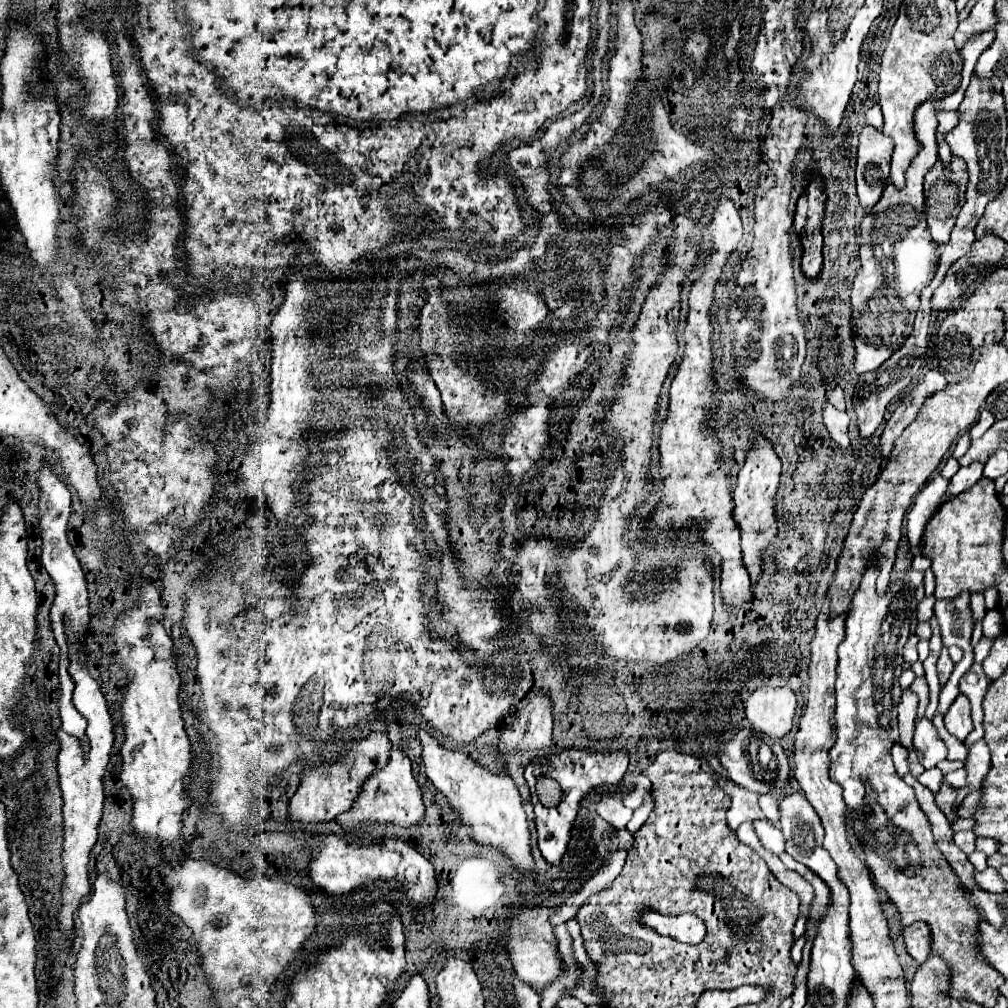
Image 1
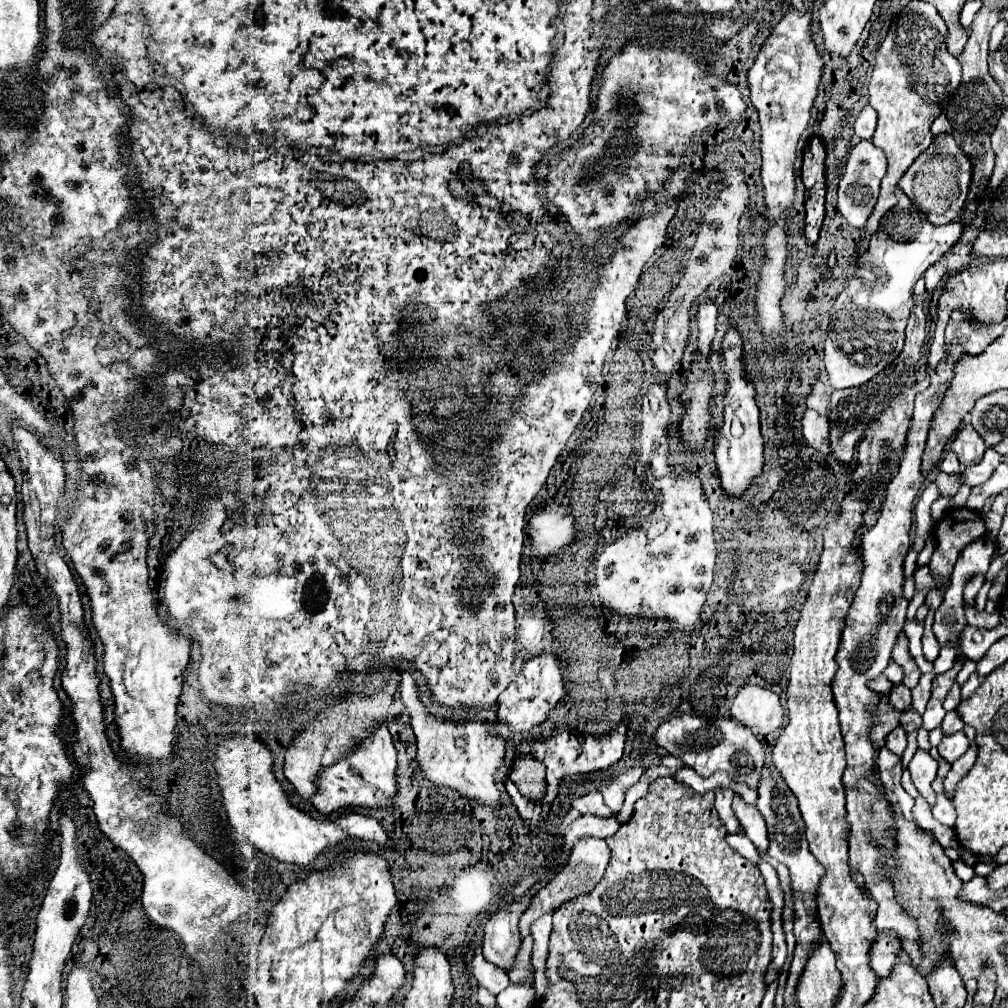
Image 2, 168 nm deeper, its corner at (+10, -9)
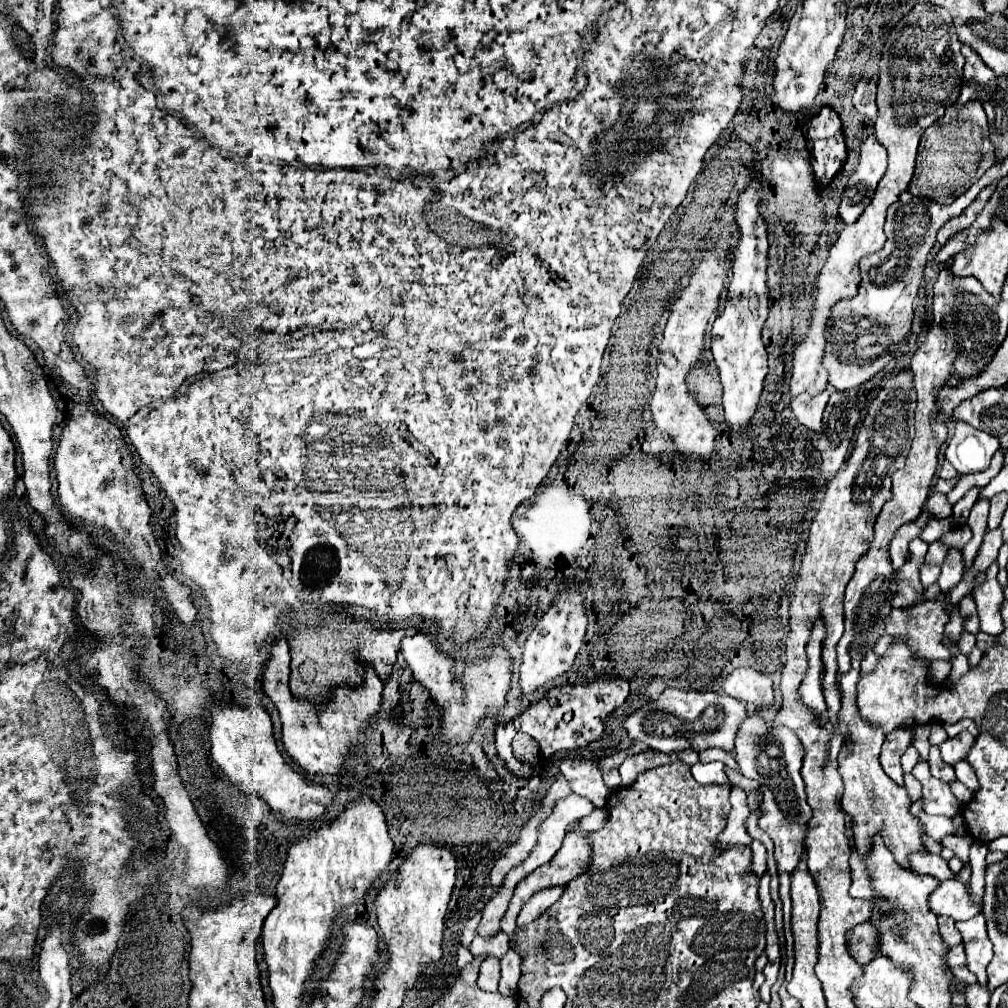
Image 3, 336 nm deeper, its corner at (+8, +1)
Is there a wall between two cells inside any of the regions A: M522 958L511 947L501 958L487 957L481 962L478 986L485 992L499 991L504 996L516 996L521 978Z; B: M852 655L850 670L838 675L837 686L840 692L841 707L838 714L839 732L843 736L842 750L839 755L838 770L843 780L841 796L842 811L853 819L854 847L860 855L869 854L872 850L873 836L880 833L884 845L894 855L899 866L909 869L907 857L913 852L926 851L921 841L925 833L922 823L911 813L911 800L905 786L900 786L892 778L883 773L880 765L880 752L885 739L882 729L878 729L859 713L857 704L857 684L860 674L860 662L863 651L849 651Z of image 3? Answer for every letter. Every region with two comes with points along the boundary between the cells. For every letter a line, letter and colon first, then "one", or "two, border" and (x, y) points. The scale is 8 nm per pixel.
A: two, border (501, 958), (500, 977), (498, 980), (499, 990)
B: one

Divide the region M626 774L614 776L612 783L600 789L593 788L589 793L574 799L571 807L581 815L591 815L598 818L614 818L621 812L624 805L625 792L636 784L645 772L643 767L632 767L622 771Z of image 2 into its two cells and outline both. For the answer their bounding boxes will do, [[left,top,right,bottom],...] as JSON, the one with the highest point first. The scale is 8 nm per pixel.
[[599,767,645,815],[571,788,614,818]]

